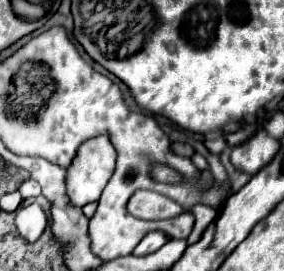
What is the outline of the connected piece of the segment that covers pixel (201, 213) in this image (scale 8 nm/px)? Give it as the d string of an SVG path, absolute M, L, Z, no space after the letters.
M195 204L193 206L193 214L195 214L195 226L193 226L193 232L187 238L189 244L197 242L201 238L203 230L215 220L215 208L211 208L207 204Z

